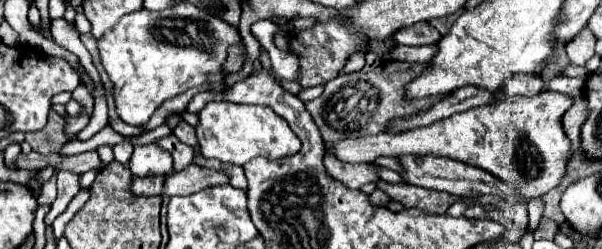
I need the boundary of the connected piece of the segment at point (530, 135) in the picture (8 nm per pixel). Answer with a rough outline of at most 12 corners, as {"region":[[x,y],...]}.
{"region":[[559,91],[335,143],[341,161],[437,155],[527,199],[565,175]]}

